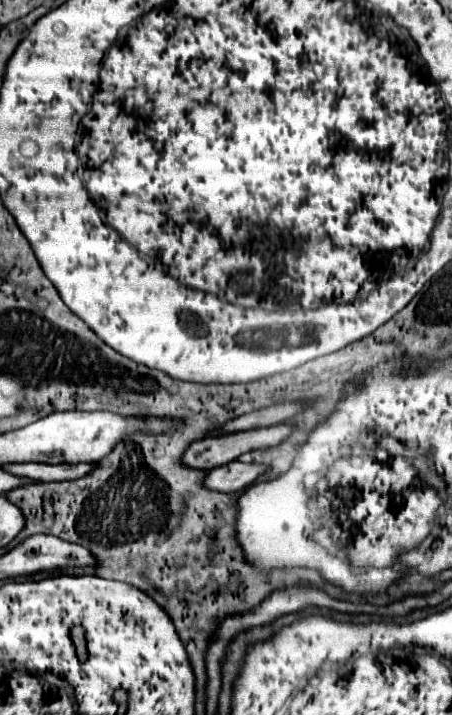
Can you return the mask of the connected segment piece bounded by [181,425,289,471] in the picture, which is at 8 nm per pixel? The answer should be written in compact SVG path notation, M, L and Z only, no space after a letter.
M275 425L267 429L251 429L251 431L231 433L221 437L205 437L205 439L193 441L193 445L189 443L189 447L185 449L181 457L181 463L191 469L209 471L213 467L235 461L239 455L247 451L277 445L287 435L289 435L287 425Z

